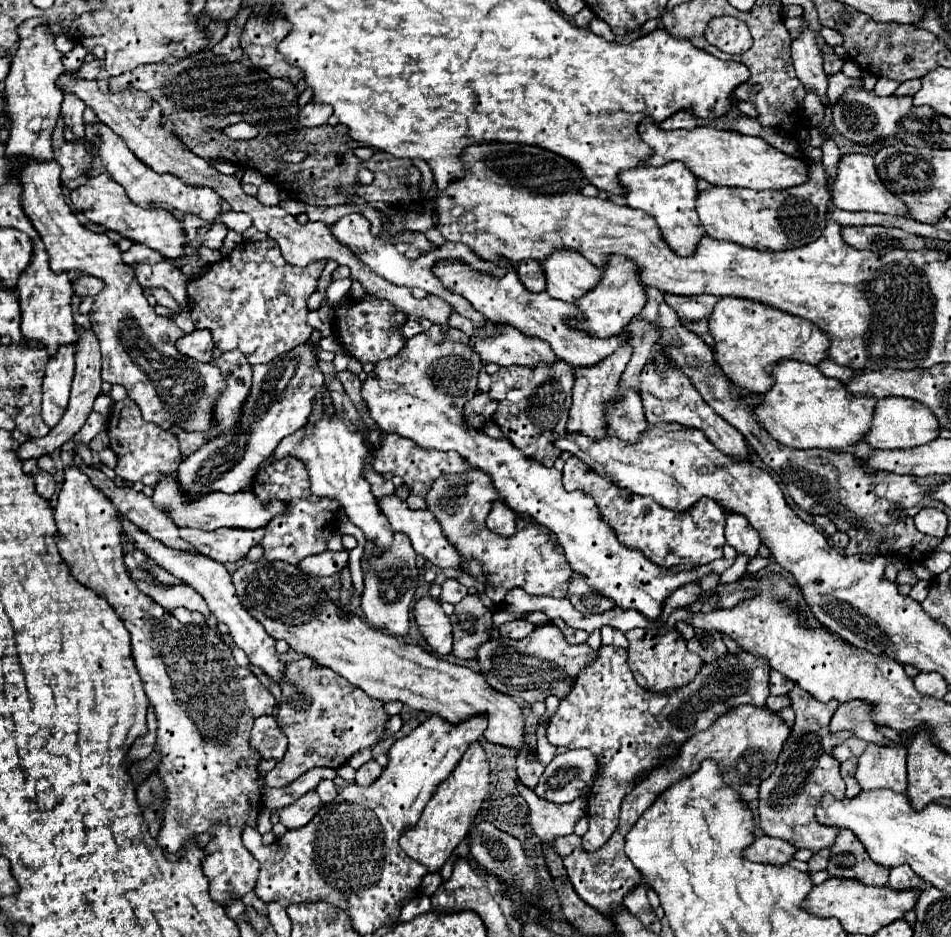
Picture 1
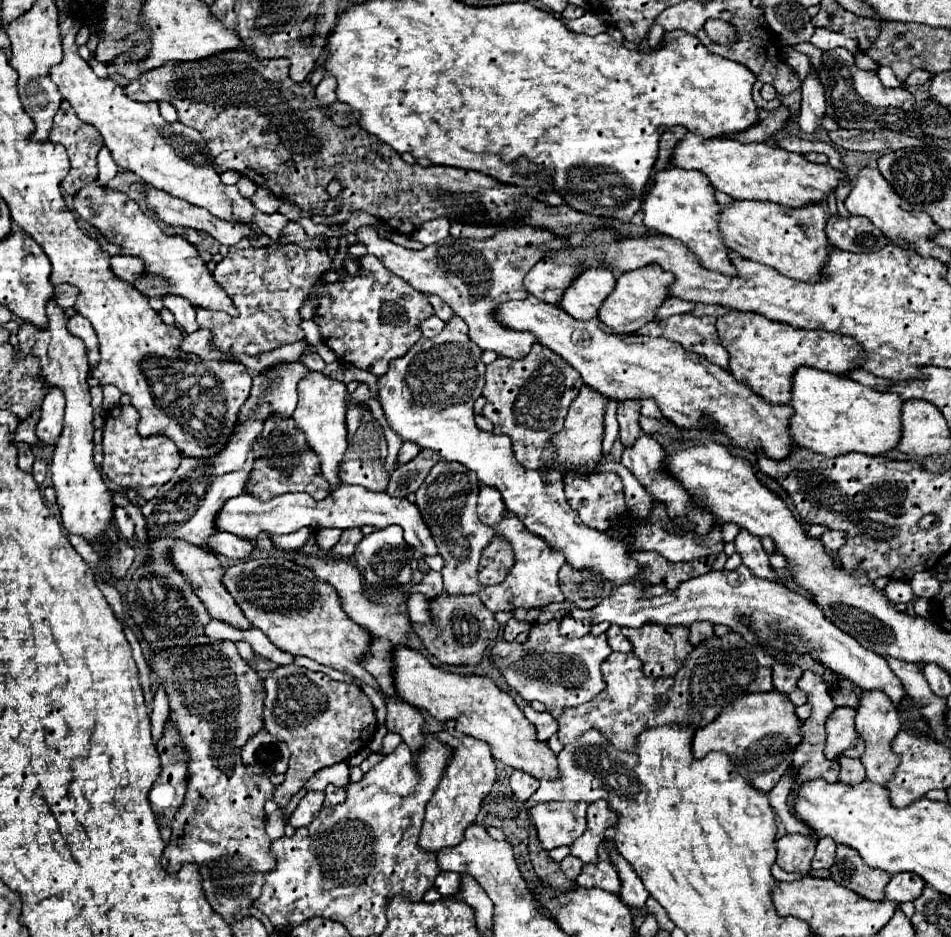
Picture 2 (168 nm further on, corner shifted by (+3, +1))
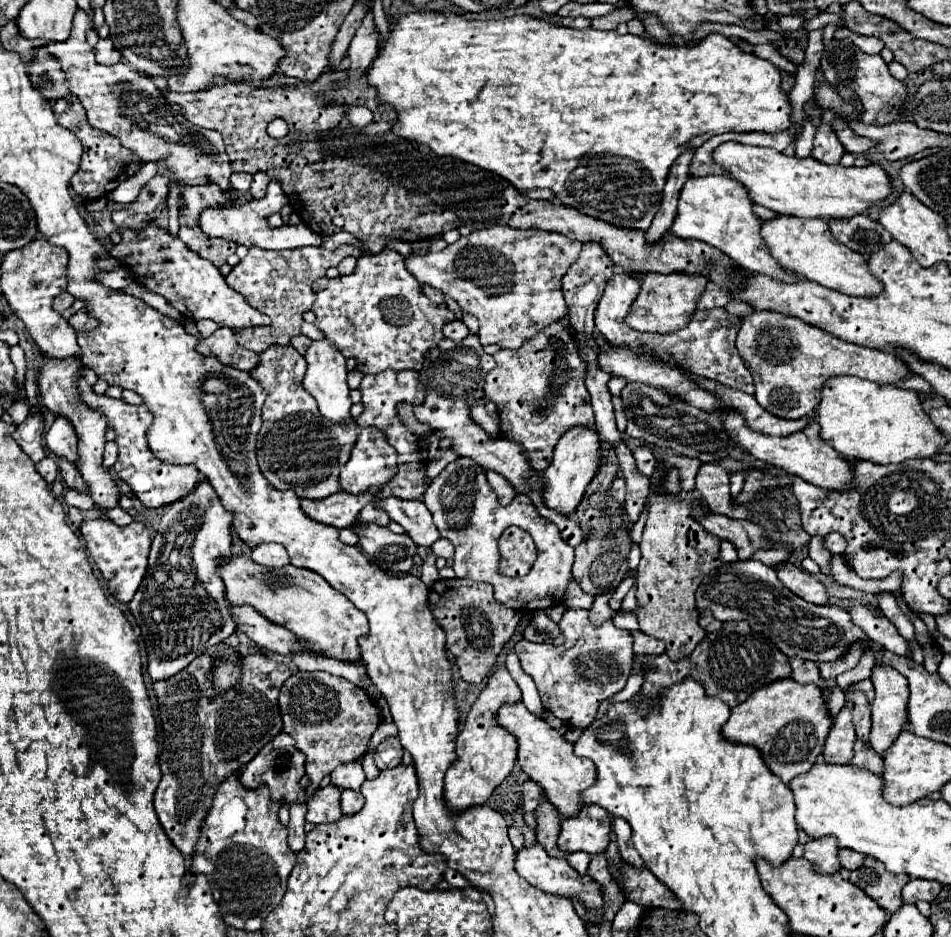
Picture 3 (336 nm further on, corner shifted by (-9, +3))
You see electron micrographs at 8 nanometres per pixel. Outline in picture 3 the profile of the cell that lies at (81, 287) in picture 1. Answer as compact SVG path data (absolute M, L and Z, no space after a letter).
M62 292L62 294L60 294L56 300L54 300L54 304L52 304L52 306L54 306L54 310L56 310L58 314L62 314L66 308L70 308L70 306L74 304L74 300L76 300L76 298L74 298L72 294Z

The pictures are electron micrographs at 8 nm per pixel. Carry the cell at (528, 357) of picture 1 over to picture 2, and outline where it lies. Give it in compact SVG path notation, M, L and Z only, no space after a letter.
M360 226L356 230L356 242L364 244L368 254L376 256L392 274L400 276L414 290L440 296L456 316L460 316L470 328L470 340L480 350L492 350L498 356L520 360L534 346L536 338L528 332L514 332L494 320L492 310L506 300L522 300L528 296L522 280L528 270L544 258L544 246L556 248L554 234L536 226L518 226L500 230L486 240L444 238L424 250L408 250L382 238L374 226Z

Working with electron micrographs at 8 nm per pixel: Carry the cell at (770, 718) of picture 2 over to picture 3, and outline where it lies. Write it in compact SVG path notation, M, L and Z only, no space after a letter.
M784 678L784 680L774 680L772 684L766 684L764 688L752 692L752 696L744 704L738 704L736 708L732 708L732 716L724 724L722 732L732 742L756 746L762 752L770 770L776 776L780 776L784 784L788 784L788 780L808 772L814 766L814 762L824 750L824 740L830 728L832 728L832 718L830 718L822 690L816 684L796 684L796 680L792 678Z

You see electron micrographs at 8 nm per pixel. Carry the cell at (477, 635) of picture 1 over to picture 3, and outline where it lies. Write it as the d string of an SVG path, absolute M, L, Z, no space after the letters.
M438 580L430 588L430 610L436 616L438 624L446 632L448 652L454 656L454 662L460 670L462 680L470 684L480 684L490 668L496 664L496 658L502 646L512 638L516 626L522 618L522 612L512 608L504 608L500 602L494 600L492 586L472 580Z

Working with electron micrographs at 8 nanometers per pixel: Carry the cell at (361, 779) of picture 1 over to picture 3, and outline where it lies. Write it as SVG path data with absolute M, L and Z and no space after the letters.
M390 736L374 750L374 764L380 770L396 768L402 764L402 754L404 754L404 748L402 748L398 736Z

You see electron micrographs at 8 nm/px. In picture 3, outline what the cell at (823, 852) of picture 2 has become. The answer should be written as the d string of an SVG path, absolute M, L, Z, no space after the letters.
M844 848L844 850L840 850L840 862L842 862L844 868L856 870L856 868L860 868L864 864L864 856L860 856L858 852L850 852L848 848Z

